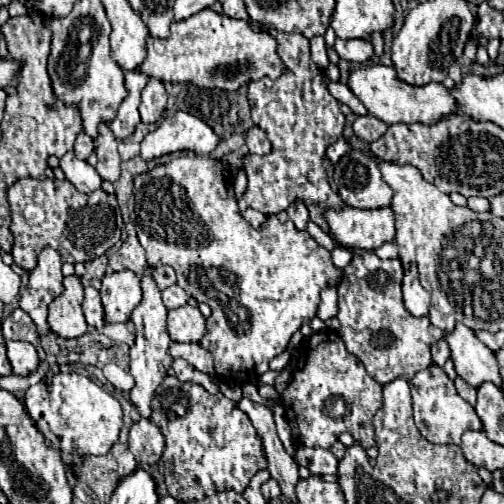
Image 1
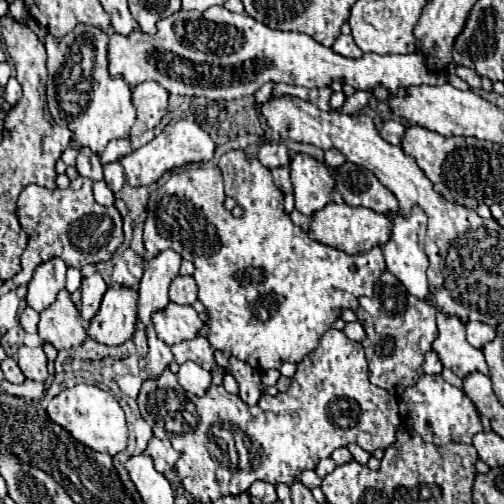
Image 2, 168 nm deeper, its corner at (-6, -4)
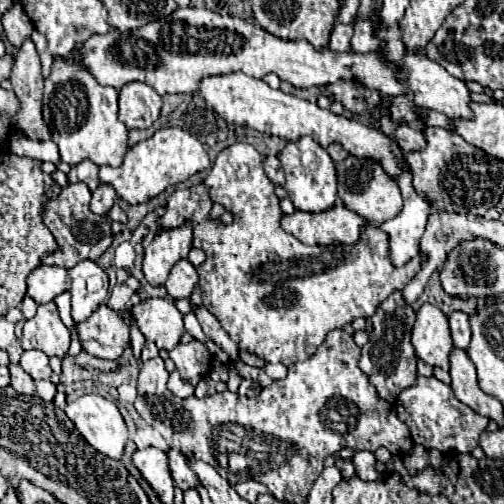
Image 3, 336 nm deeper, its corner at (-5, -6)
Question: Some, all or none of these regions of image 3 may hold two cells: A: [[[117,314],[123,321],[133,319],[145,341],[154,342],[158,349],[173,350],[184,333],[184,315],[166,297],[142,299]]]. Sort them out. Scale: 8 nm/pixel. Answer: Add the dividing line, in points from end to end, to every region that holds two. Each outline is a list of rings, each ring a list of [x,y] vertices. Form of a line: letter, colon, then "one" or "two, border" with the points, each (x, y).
A: one

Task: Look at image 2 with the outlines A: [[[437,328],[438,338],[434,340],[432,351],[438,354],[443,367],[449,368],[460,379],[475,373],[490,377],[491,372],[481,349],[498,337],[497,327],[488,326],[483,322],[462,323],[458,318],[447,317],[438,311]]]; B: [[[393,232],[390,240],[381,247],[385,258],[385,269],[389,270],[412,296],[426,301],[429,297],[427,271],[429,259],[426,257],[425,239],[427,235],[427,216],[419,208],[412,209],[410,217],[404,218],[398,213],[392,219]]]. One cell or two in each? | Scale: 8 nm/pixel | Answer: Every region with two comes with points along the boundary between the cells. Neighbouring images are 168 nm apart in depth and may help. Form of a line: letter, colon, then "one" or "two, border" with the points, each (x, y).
A: two, border (465, 323), (467, 341), (480, 349)
B: one

